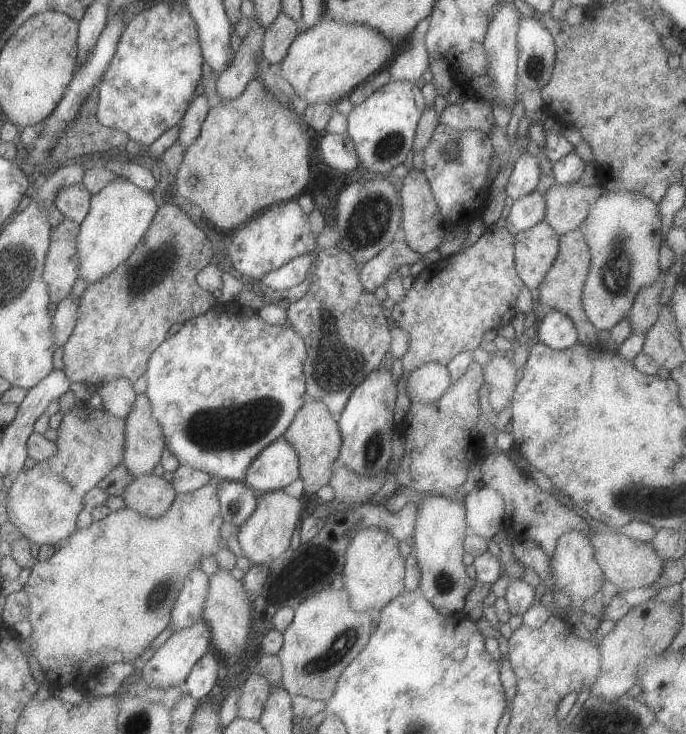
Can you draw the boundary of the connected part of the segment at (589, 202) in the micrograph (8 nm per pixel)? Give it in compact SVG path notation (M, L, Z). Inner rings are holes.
M597 183L585 186L574 184L558 184L550 186L545 192L546 216L544 221L561 236L574 231L586 220L593 204L604 194L605 187Z

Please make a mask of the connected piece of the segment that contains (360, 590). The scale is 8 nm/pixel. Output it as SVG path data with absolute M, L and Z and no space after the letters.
M362 528L352 538L346 550L342 587L350 596L350 606L356 612L376 610L379 614L405 590L405 558L398 546L400 541L380 528Z

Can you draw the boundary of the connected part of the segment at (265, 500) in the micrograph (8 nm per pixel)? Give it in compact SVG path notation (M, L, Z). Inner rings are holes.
M270 490L268 492L258 492L258 502L254 512L244 520L244 524L239 527L237 538L244 555L256 566L268 566L284 555L290 548L294 530L298 526L300 520L300 512L302 512L301 498L295 498L284 491Z

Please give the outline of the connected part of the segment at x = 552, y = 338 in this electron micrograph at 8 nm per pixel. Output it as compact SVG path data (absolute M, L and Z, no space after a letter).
M558 310L544 312L536 327L540 342L554 350L566 350L579 342L576 325Z

